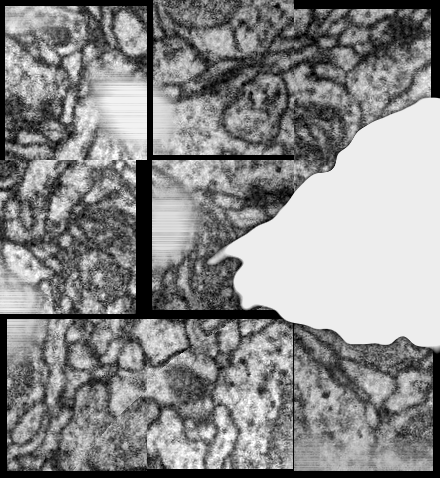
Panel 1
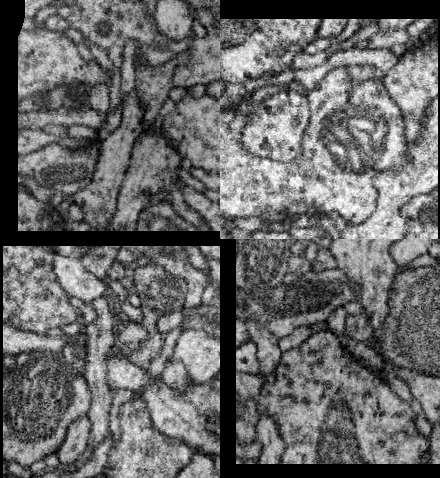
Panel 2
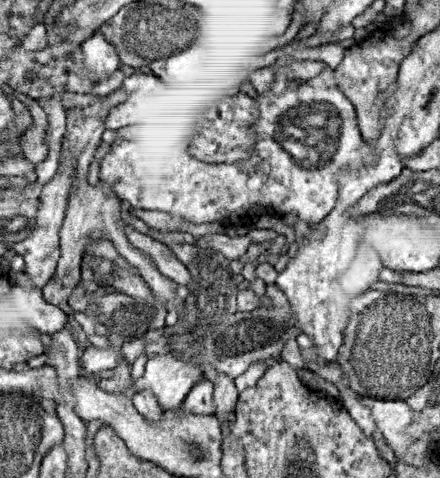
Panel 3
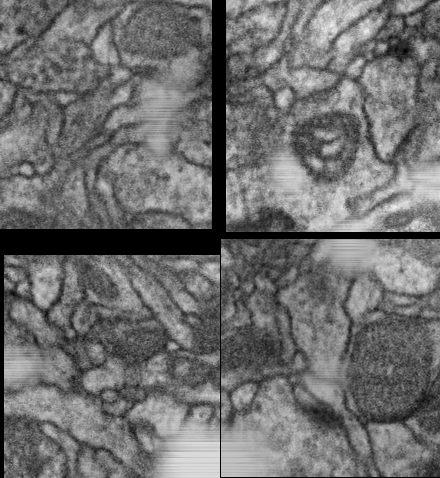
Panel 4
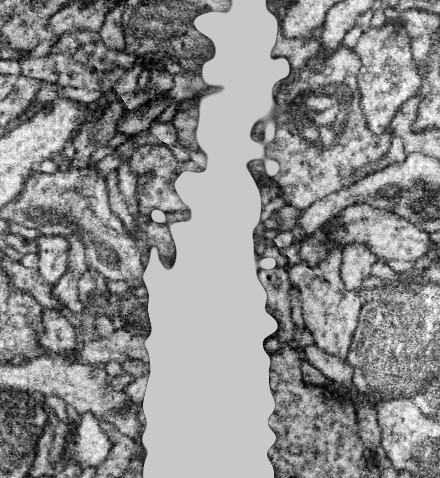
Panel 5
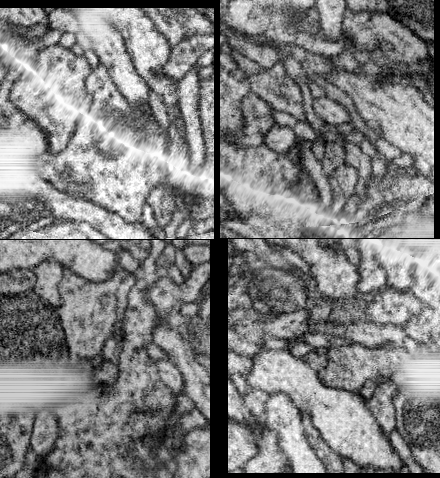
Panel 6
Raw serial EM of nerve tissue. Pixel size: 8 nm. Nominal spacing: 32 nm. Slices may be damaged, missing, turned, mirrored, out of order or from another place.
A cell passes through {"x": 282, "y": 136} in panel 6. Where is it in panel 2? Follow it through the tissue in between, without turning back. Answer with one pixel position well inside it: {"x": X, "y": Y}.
{"x": 219, "y": 90}

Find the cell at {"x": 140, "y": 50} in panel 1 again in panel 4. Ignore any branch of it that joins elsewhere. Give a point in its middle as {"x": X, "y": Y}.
{"x": 105, "y": 53}

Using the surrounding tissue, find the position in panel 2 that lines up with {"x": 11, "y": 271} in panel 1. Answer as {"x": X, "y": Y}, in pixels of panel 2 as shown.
{"x": 66, "y": 289}

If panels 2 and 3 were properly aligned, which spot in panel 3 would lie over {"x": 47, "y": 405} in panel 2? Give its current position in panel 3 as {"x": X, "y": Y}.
{"x": 20, "y": 441}

